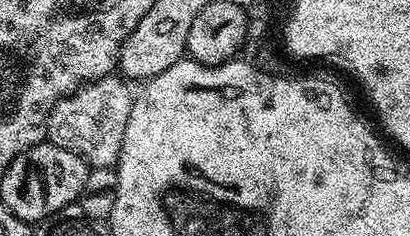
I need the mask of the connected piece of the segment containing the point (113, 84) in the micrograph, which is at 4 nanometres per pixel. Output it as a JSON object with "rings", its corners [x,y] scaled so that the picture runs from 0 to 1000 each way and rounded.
{"rings":[[[273,318],[215,343],[185,394],[151,411],[115,496],[112,593],[139,623],[159,623],[159,640],[178,640],[224,720],[268,720],[288,703],[295,606],[305,589],[305,521],[315,521],[324,424],[324,377],[320,394],[317,369],[322,373],[298,322]]]}

